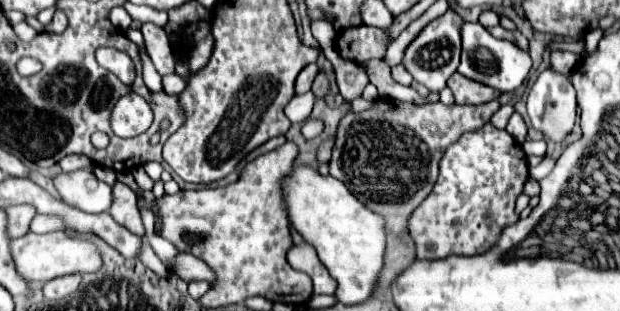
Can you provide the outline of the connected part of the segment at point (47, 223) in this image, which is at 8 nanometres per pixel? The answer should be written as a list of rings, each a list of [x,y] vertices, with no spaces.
[[[37,214],[37,216],[31,220],[31,230],[65,230],[65,226],[63,226],[61,220],[57,220],[57,218]]]

